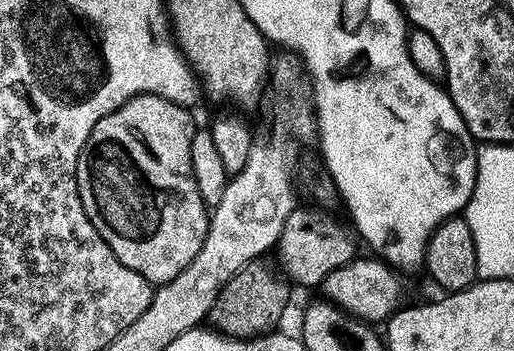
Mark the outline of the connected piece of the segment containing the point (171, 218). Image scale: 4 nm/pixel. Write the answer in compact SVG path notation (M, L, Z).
M155 94L133 96L119 110L99 118L91 138L79 154L77 185L87 218L99 230L103 242L111 246L115 258L135 274L143 274L148 284L160 286L171 282L199 254L208 232L210 209L200 196L193 177L191 142L195 125L181 105Z

